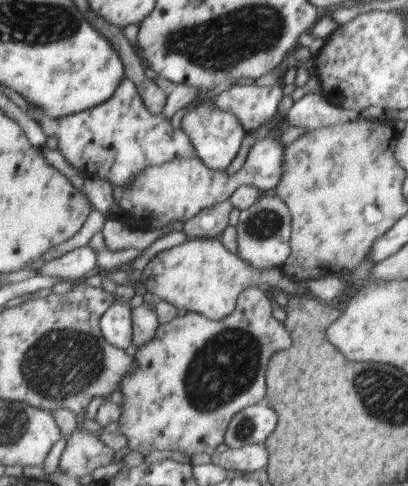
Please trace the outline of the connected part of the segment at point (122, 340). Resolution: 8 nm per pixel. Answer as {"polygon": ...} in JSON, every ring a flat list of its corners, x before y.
{"polygon":[[116,300,100,318,100,332,112,347,126,350,132,346,132,310]]}

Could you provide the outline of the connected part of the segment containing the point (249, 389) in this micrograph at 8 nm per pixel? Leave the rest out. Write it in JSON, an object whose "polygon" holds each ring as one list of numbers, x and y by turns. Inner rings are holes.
{"polygon":[[250,286,250,288,246,288,246,290,238,296,238,302,236,302,236,308,234,308,232,314,228,314,228,316,222,320,208,320,208,318,204,318,202,314,187,312,184,316,177,316,172,321,158,326,154,340,150,340,146,346,141,346,137,350,137,353,132,356,132,358,136,358,138,370,134,370,132,374,124,376,122,386,120,386,120,392,123,398,120,403,120,406,122,406,122,414,120,414,119,432,126,438,127,446,130,450,136,450,143,456,157,450,175,450,184,453,186,457,202,453,208,455,213,454,216,447,224,442,227,426,232,418,234,418,234,415,243,408,256,404,258,400,262,400,262,398,266,396,266,380,264,380,264,374,266,374,266,369,272,356,274,356,278,350,288,350,292,344,292,338,290,338,290,334,288,334,284,323,280,323,272,315,272,304,270,304,270,300,271,299,266,296,266,288]]}

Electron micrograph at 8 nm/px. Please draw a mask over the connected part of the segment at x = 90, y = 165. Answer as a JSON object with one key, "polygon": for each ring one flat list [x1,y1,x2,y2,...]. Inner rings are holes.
{"polygon":[[122,78,110,100,94,108,62,116,58,120,50,118,32,102,28,104,28,108,40,120,44,134,58,139,58,150,80,175,99,176,110,182,111,186,128,186,136,178,136,174,140,174,148,166,196,157,194,146,190,144,186,132,180,126,174,128,172,122,164,118,162,113,154,116,144,106,136,86,128,78]]}

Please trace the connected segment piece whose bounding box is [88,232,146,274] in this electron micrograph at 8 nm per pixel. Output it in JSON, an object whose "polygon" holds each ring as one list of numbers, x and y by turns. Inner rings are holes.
{"polygon":[[102,232,95,234,88,245,92,246,94,254,96,254,97,271,109,274,116,269,125,268,128,264,136,262,136,258,140,256,146,248,138,250,137,248,127,248,122,252,110,252,106,248]]}

